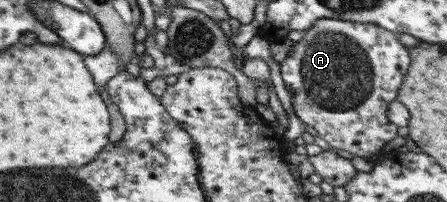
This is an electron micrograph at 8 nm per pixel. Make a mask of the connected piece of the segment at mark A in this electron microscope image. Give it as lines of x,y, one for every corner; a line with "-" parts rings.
322,18
314,21
314,23
304,30
304,35
299,41
292,44
288,50
286,57
279,63
279,73
282,78
284,87
290,92
291,107
298,119
306,125
310,125
317,135
322,137
324,141
334,149
342,149
348,151
352,155
369,158
373,154
380,152
383,145
386,145
390,139
396,137
396,126
386,118
386,106
396,99
396,89
400,87
400,81
404,79
406,67
408,67
408,50
397,39
394,33
378,27
372,23
354,23
353,21
342,21
341,19
326,19

